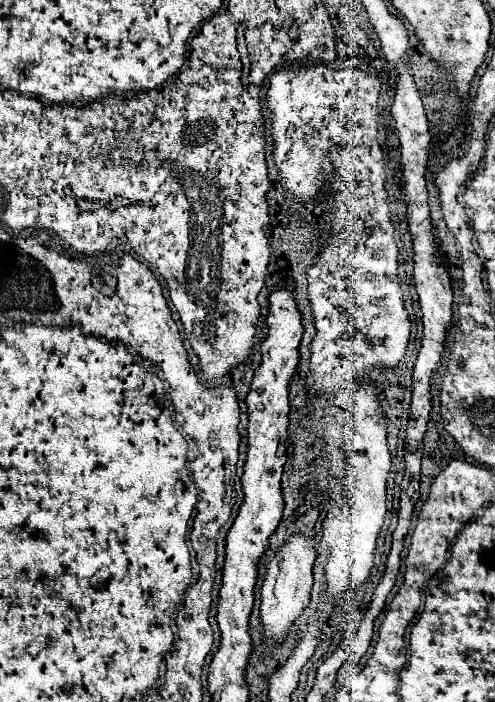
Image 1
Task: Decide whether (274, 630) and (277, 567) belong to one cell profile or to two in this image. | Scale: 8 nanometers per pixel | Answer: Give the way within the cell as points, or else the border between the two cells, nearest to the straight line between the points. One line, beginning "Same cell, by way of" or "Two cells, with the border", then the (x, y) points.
Same cell, by way of (270, 596)

